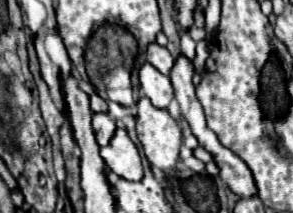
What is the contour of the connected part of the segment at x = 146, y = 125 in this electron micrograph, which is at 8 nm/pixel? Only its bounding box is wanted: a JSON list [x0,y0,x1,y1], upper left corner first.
[137,98,183,170]

